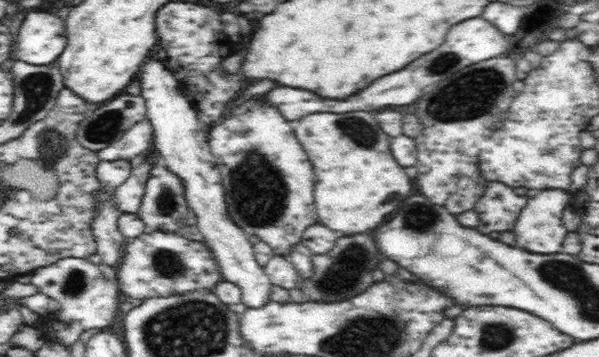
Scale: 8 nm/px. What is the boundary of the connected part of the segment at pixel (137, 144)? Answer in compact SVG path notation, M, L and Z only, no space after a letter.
M147 119L127 130L119 141L96 152L101 161L131 160L144 151L152 151L152 126Z

